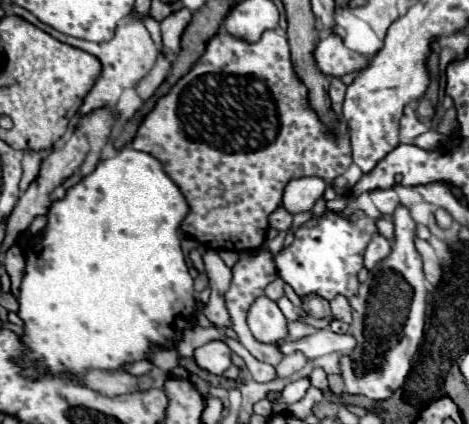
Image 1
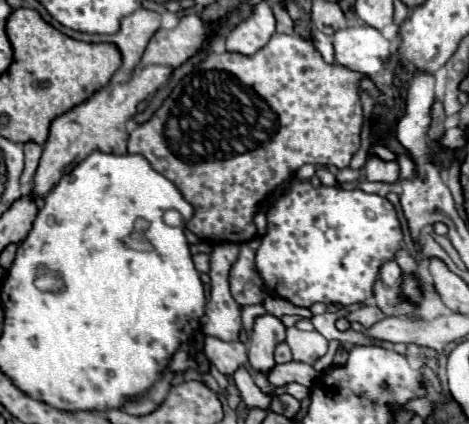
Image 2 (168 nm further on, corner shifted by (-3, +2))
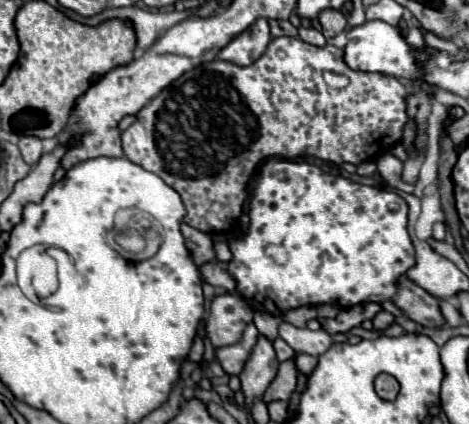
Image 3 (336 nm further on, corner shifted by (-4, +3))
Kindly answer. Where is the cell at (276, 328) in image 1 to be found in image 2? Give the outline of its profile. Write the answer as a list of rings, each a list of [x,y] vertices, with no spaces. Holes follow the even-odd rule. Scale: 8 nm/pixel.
[[[262,314],[256,318],[254,328],[248,336],[248,362],[252,368],[262,370],[264,374],[276,364],[274,348],[286,340],[286,326],[280,318],[272,314]]]

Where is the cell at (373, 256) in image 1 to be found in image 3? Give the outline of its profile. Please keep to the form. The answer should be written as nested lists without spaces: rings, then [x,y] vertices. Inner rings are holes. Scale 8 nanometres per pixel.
[[[405,277],[399,281],[399,289],[393,301],[397,307],[401,307],[407,313],[409,319],[421,323],[423,327],[443,327],[445,325],[445,317],[441,315],[439,301]]]

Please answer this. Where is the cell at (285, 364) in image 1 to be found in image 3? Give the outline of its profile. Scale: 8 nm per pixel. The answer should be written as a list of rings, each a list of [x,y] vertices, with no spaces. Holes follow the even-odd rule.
[[[281,321],[279,325],[279,337],[295,349],[295,353],[309,353],[313,357],[319,357],[333,345],[333,337],[325,333],[323,329],[311,331],[311,329],[297,329],[287,321]]]

